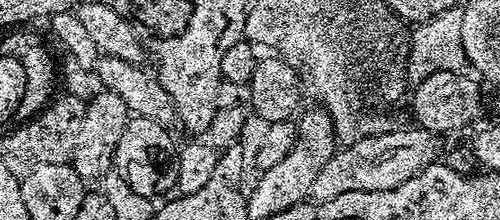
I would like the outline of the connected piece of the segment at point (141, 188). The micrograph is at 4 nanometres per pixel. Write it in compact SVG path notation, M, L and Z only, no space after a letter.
M129 116L126 127L116 144L114 169L130 183L130 191L139 197L156 199L159 193L175 190L178 179L178 163L174 159L178 152L177 142L172 142L169 130L154 119Z

